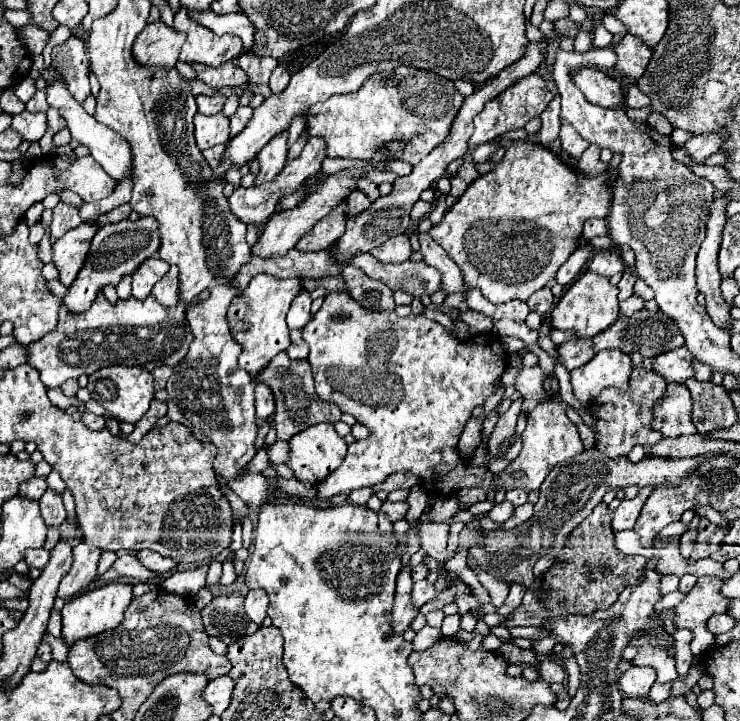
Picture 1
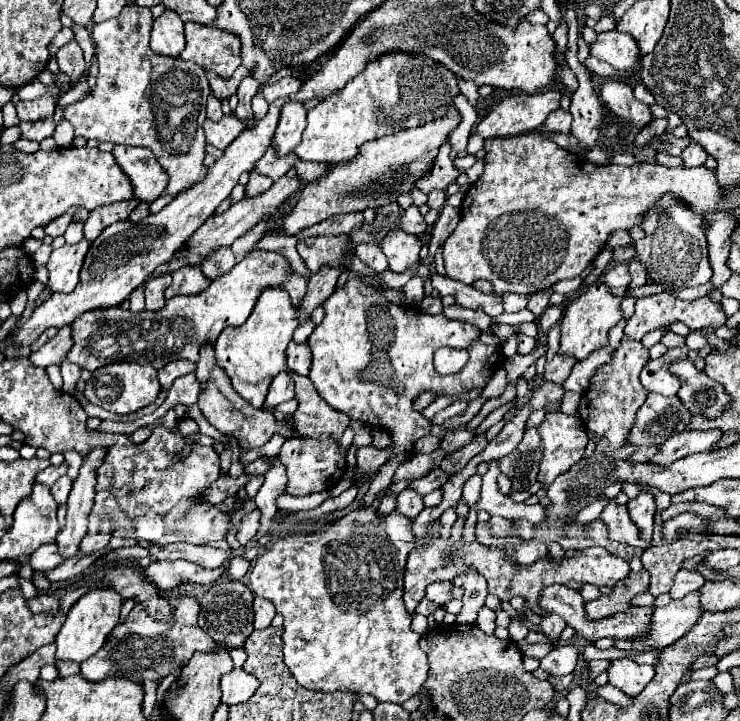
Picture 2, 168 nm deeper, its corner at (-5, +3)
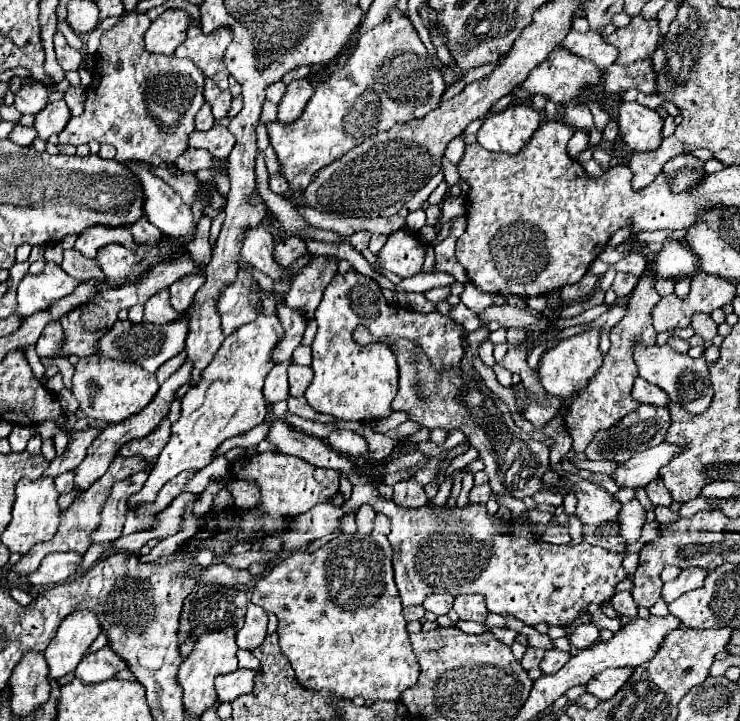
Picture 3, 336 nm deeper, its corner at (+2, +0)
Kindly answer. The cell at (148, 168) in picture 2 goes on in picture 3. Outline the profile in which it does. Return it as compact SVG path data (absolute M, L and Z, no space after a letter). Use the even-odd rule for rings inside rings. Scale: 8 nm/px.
M130 161L126 165L142 181L146 197L144 209L148 221L168 237L176 237L184 245L190 243L198 229L190 207L178 197L178 193L174 193L172 187L168 187L164 181L150 173L150 165L140 161Z

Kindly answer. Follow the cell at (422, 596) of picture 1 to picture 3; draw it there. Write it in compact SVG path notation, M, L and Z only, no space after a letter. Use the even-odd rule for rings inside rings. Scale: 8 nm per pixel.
M444 593L444 595L428 595L426 601L422 603L422 607L426 611L432 611L436 615L446 615L450 609L452 609L452 603L454 603L454 597Z

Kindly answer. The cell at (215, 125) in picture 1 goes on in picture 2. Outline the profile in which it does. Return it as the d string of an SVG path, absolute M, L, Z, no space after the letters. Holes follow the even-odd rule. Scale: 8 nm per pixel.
M231 112L229 116L223 116L219 122L207 120L207 122L203 124L207 144L211 144L211 146L215 146L215 148L221 148L221 150L225 150L225 148L239 136L239 132L241 132L243 128L245 128L245 124L237 118L235 112Z

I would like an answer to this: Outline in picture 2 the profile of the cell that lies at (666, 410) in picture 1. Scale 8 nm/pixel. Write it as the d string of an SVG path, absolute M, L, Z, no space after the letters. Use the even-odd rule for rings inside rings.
M649 394L647 402L641 406L641 410L637 412L635 418L635 426L631 430L629 442L635 446L643 446L643 444L663 444L669 436L687 430L687 424L691 422L691 412L683 406L683 402L679 400L679 396L661 396L661 394Z

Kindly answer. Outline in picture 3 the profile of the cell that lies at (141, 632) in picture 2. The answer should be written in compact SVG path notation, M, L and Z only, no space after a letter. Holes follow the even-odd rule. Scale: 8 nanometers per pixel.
M104 647L98 653L90 653L80 661L80 665L76 667L76 677L82 683L100 683L112 679L114 673L122 669L126 669L126 663L116 657L110 647Z

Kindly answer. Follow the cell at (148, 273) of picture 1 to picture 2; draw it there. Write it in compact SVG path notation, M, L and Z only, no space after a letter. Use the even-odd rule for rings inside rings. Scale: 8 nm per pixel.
M161 274L161 278L153 278L149 276L145 282L145 302L149 310L159 310L165 304L163 298L163 290L169 286L171 282L171 274Z

